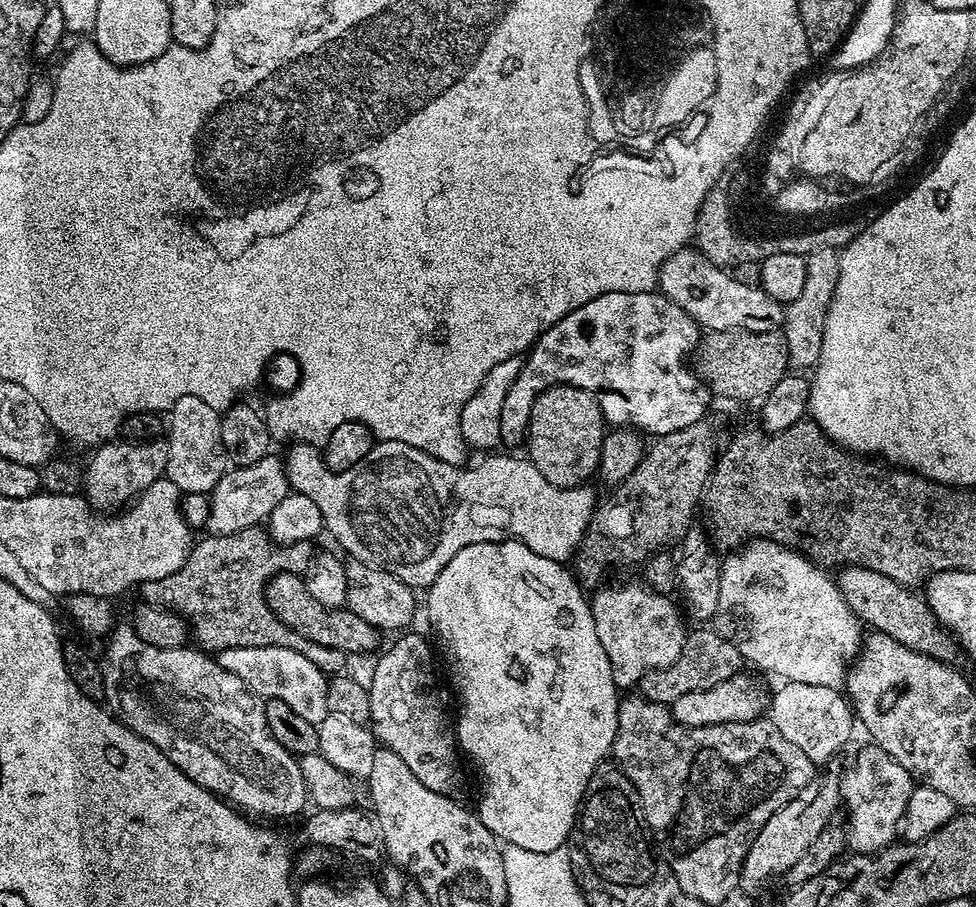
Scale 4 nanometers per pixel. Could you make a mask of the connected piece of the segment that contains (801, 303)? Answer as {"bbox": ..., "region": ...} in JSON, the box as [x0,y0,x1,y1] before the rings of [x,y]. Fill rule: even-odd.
{"bbox":[784,248,840,370],"region":[[[820,248],[805,256],[805,285],[798,298],[790,302],[784,310],[784,345],[788,351],[788,362],[793,369],[811,370],[816,367],[818,354],[822,348],[822,330],[826,320],[826,310],[833,297],[838,280],[840,258],[837,249]]]}

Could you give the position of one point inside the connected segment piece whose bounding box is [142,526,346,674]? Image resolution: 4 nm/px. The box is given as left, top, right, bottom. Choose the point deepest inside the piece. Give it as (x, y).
(220, 588)

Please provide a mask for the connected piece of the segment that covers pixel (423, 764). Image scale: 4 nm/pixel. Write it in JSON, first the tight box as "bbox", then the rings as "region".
{"bbox":[367,631,462,796],"region":[[[412,631],[397,635],[397,640],[381,656],[375,657],[374,682],[370,682],[367,689],[372,715],[370,727],[383,747],[394,750],[394,754],[398,754],[398,758],[410,766],[414,778],[418,778],[422,786],[430,786],[430,790],[443,796],[452,796],[460,784],[462,753],[456,743],[453,721],[450,716],[448,720],[444,704],[436,693],[436,680],[432,677],[432,648],[418,633]]]}

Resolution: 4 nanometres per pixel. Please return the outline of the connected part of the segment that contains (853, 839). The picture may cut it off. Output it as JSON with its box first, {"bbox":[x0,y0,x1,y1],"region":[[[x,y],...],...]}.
{"bbox":[840,746,914,854],"region":[[[867,746],[852,760],[852,765],[840,776],[840,794],[843,807],[848,807],[848,820],[846,819],[846,844],[853,853],[856,854],[875,854],[881,852],[897,839],[898,833],[902,828],[904,811],[910,802],[910,794],[914,787],[911,774],[898,762],[886,754],[886,750],[875,746]]]}

